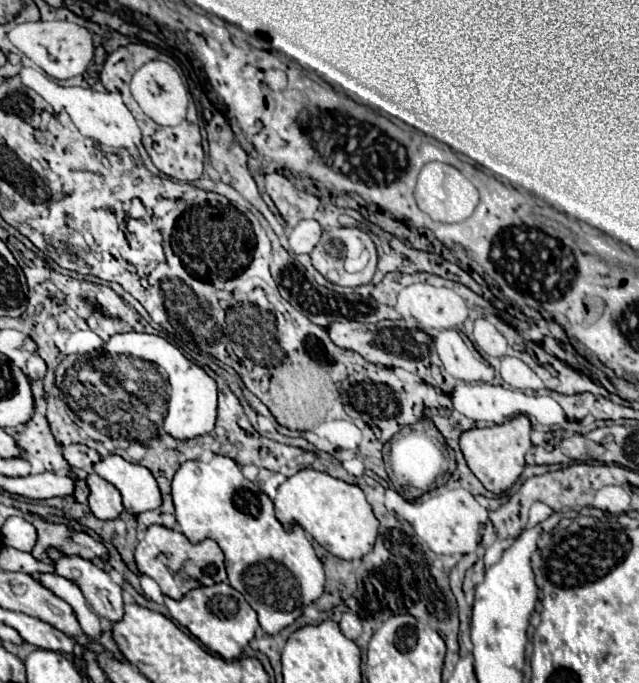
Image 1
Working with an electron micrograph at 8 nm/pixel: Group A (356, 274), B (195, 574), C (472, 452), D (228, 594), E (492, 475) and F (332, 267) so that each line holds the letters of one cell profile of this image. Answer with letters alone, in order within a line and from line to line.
A F
B
C E
D

